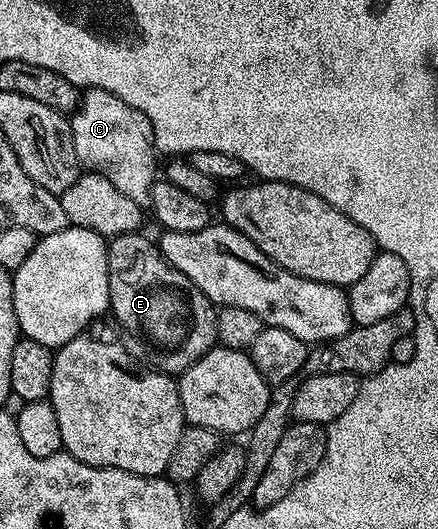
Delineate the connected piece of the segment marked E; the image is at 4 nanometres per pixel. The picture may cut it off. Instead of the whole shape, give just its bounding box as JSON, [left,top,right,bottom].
[108,231,217,374]

